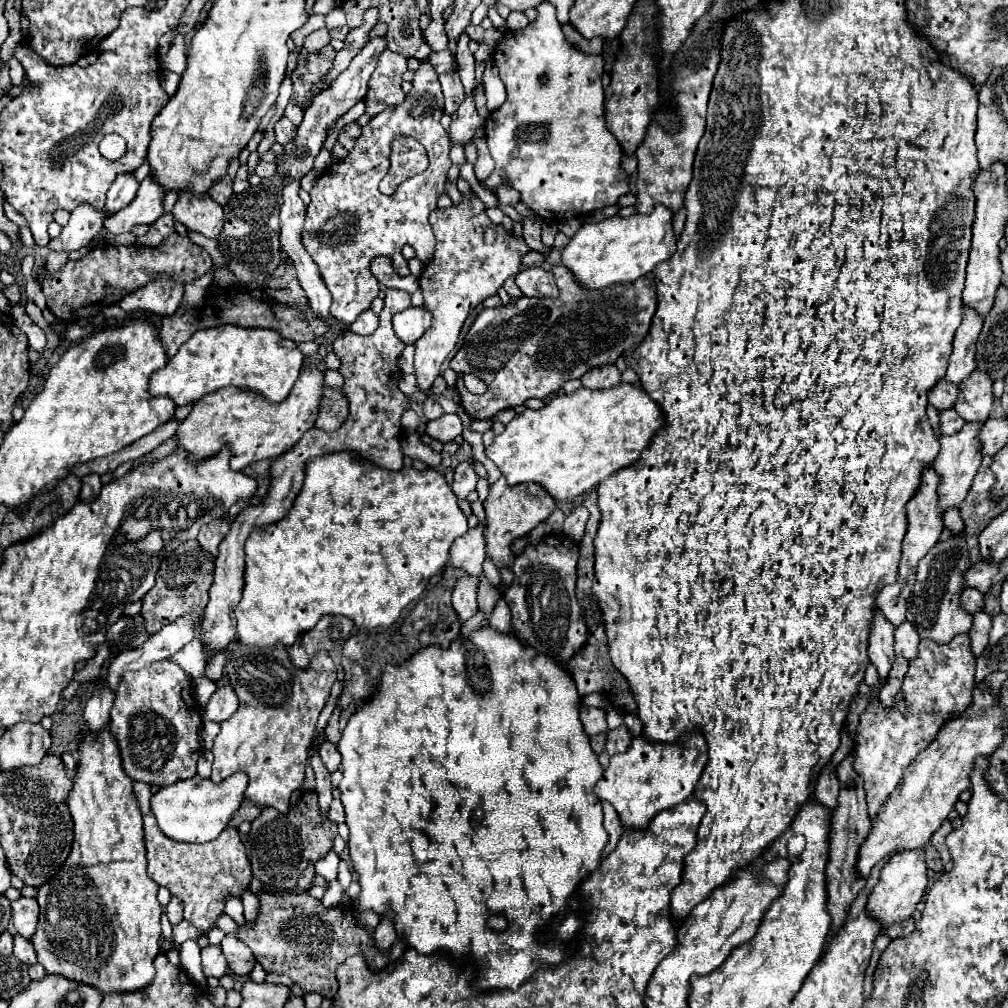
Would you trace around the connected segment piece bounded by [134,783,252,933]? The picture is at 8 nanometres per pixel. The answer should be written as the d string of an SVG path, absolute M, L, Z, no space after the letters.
M134 783L134 795L142 807L144 817L144 835L146 835L146 849L148 849L148 875L162 887L170 889L184 903L184 919L196 925L202 933L208 933L214 927L214 921L224 909L226 895L240 895L248 889L252 879L252 869L246 857L246 849L240 841L238 829L228 827L220 837L208 841L204 845L180 843L164 837L156 825L156 817L150 811L150 785L148 783Z

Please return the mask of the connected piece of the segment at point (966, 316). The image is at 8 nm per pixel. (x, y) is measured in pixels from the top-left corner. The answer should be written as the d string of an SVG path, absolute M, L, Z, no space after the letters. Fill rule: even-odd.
M962 305L962 323L956 329L954 337L954 351L950 355L946 379L952 383L962 383L964 377L968 377L974 369L974 353L976 353L976 341L982 329L984 317L978 313L972 313L972 309L964 309Z

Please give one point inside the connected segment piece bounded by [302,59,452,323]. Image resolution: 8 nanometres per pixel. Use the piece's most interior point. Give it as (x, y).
(348, 222)

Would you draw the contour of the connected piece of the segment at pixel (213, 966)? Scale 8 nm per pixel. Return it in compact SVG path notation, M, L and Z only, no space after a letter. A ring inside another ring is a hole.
M208 945L202 949L202 969L206 977L222 977L226 975L226 961L222 949L218 945Z

